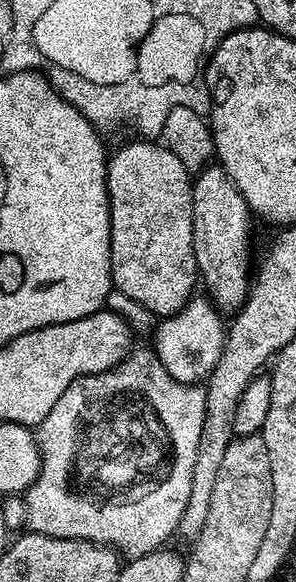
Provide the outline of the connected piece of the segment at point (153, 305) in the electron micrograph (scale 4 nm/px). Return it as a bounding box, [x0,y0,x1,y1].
[107,141,199,317]

